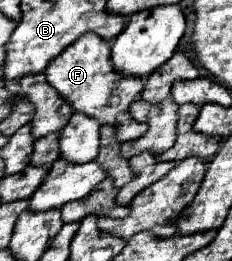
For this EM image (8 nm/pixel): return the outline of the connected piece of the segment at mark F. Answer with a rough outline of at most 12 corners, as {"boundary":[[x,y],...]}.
{"boundary":[[85,34],[45,70],[75,112],[117,126],[147,126],[129,116],[141,80],[109,72],[109,44]]}

